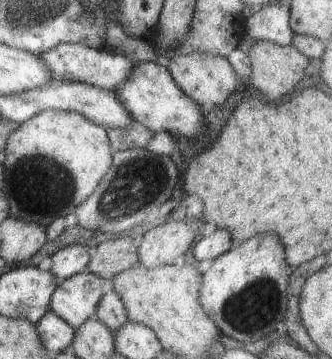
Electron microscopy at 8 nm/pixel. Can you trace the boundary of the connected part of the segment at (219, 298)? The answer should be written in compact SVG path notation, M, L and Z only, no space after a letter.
M217 230L211 236L199 236L193 245L196 260L212 260L211 267L202 275L198 292L199 304L220 332L244 343L255 342L260 338L271 339L276 336L277 324L284 320L288 309L288 280L293 268L285 262L283 244L275 234L259 234L249 238L241 246L231 250L231 236L227 230Z

